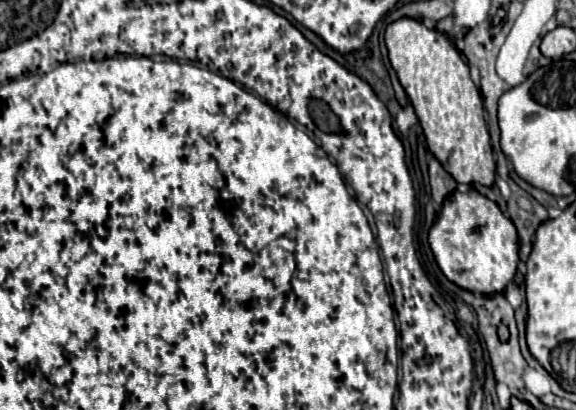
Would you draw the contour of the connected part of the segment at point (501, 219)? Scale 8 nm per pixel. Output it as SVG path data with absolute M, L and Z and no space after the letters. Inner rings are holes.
M476 189L466 193L454 191L444 201L438 219L430 229L428 241L442 273L466 291L498 295L504 293L516 277L520 245L518 233L514 231L514 223L510 223L510 219L504 217L504 213L494 201L484 197Z

